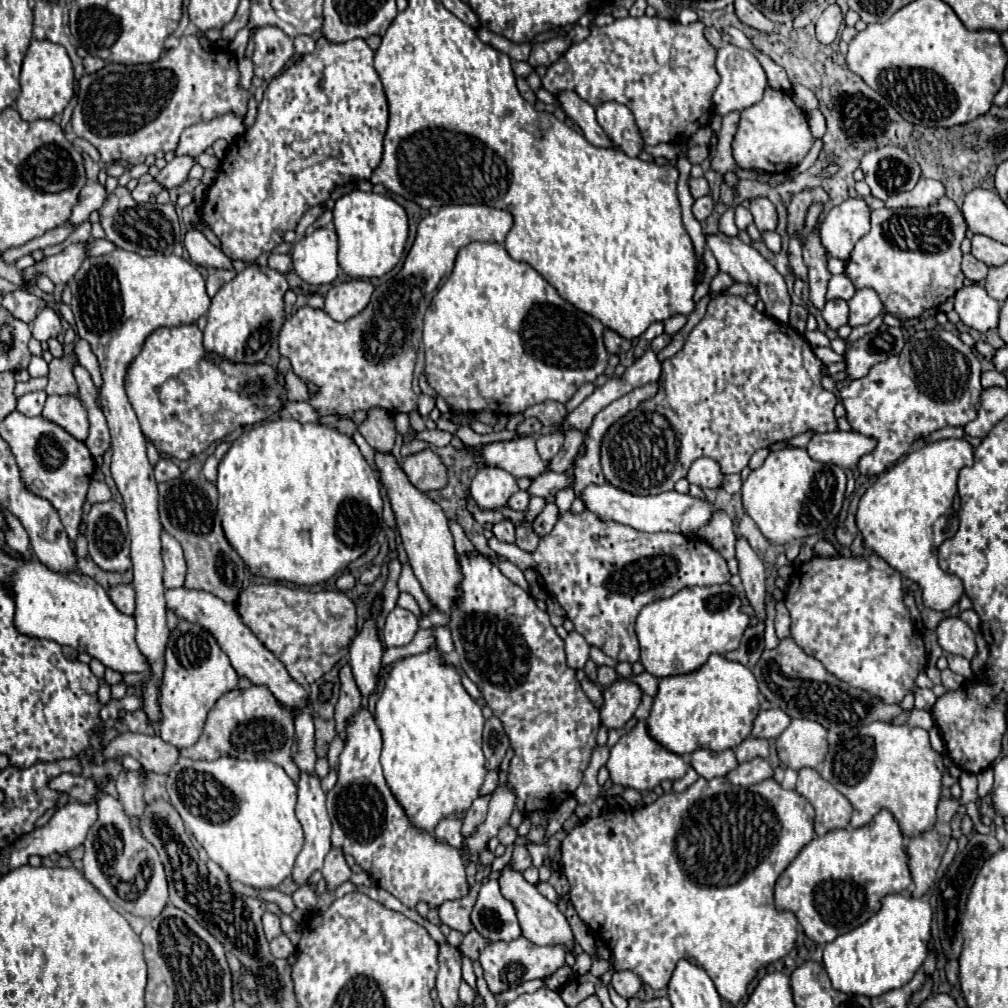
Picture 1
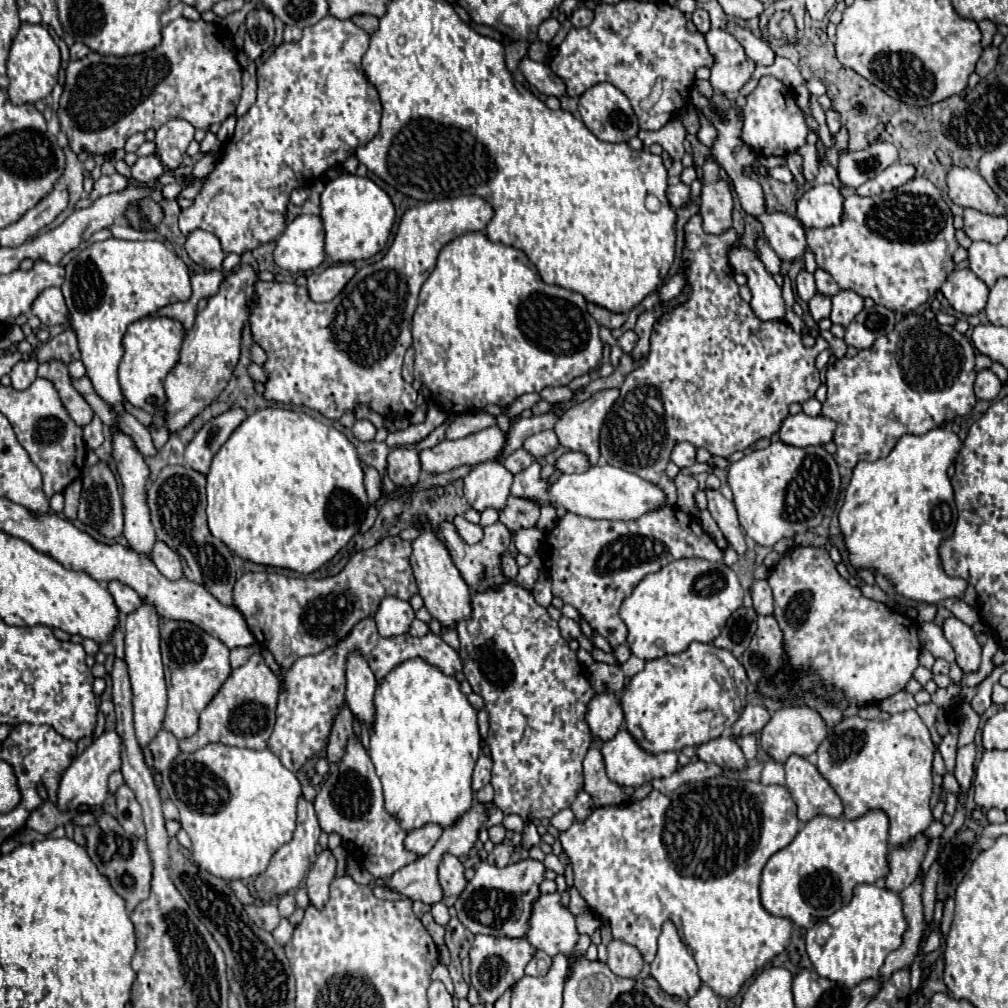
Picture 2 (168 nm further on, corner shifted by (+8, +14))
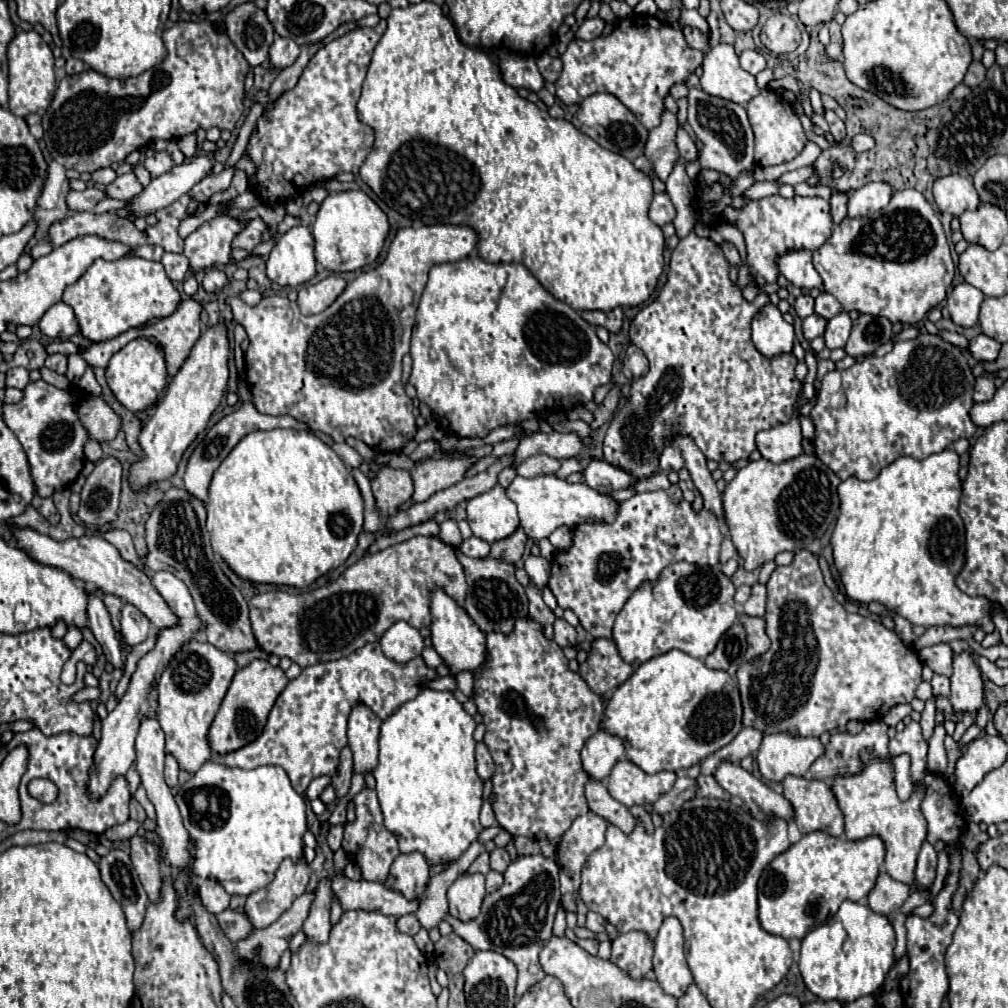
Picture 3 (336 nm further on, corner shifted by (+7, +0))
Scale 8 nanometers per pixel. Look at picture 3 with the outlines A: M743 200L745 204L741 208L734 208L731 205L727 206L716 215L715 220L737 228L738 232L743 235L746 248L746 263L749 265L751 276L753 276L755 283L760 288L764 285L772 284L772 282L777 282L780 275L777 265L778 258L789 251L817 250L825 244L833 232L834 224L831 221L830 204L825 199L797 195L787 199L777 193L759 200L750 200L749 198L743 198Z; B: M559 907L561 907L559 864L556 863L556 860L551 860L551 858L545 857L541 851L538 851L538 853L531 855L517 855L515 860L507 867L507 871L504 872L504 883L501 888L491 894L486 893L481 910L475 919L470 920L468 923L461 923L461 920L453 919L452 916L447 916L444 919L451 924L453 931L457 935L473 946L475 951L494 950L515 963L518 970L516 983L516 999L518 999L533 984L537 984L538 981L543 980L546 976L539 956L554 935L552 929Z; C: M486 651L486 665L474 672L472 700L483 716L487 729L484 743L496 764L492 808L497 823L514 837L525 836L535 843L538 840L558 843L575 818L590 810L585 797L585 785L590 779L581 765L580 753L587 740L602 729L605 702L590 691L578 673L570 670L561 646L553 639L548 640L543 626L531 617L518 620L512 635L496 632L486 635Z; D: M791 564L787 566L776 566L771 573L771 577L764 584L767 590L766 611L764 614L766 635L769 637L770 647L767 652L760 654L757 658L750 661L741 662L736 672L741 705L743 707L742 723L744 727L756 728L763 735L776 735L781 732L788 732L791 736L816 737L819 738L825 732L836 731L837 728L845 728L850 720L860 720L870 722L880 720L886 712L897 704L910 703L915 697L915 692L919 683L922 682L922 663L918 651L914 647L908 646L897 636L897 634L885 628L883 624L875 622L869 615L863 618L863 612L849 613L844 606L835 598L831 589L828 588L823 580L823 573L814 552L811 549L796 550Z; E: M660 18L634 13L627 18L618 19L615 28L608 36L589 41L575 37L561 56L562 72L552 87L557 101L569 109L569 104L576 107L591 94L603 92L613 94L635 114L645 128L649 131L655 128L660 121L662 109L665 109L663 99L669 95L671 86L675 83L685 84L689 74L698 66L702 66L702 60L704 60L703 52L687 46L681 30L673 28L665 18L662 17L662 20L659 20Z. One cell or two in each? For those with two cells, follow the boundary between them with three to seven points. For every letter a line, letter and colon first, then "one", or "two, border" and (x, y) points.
A: one
B: one
C: one
D: one
E: one

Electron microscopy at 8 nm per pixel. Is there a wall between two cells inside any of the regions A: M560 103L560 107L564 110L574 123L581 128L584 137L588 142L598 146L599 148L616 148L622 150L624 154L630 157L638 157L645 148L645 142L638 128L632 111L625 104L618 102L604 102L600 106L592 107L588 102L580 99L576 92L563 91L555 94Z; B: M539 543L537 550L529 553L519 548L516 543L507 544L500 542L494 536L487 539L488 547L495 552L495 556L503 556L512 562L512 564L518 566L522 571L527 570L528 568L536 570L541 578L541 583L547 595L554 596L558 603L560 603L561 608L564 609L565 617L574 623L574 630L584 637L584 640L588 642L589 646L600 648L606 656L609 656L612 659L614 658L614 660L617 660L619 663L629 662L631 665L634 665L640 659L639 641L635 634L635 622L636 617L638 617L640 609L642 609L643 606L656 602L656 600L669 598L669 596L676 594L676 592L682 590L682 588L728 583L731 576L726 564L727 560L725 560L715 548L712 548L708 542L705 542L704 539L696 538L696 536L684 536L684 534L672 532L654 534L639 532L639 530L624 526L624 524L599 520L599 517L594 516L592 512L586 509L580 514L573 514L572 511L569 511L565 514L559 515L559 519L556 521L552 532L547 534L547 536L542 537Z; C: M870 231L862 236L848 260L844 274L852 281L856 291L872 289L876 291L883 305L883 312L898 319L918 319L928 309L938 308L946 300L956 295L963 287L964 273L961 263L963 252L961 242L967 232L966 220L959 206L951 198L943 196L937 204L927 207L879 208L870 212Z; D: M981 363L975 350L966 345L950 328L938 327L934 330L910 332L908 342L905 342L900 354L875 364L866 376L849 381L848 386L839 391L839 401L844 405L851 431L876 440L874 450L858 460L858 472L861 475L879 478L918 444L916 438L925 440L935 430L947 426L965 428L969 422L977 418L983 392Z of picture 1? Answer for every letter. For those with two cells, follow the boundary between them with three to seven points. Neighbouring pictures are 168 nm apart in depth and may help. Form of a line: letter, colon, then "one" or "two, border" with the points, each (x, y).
A: two, border (595, 107), (594, 113), (597, 124), (612, 146)
B: one
C: one
D: one

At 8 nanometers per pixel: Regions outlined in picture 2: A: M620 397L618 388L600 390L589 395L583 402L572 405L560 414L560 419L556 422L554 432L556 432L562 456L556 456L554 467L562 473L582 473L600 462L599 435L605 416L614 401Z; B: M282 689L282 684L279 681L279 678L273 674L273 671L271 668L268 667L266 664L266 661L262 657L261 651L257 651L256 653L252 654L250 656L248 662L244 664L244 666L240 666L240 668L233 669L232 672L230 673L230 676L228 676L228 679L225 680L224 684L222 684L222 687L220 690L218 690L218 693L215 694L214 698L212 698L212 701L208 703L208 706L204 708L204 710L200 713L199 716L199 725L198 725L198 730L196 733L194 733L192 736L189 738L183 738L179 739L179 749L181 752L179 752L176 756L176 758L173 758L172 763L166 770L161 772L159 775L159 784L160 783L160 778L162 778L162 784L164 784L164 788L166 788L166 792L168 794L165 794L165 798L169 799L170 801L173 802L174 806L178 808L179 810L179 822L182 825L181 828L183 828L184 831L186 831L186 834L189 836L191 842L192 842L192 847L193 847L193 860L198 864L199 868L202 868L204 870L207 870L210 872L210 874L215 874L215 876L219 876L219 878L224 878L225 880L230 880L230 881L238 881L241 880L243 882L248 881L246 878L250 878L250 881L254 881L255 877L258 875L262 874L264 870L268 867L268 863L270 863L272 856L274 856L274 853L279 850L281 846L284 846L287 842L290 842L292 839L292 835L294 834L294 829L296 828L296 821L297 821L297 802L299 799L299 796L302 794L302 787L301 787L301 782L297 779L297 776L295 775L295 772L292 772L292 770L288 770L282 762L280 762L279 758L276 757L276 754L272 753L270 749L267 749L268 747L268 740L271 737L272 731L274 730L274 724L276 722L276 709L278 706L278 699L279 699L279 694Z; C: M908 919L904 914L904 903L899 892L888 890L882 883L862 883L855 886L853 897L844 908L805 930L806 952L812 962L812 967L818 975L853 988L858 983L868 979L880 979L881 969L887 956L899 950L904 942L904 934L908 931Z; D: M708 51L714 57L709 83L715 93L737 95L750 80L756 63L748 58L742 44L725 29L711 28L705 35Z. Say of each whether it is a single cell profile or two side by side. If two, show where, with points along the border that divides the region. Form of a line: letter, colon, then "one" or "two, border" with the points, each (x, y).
A: two, border (562, 450), (566, 449), (582, 453), (590, 465)
B: two, border (266, 749), (255, 749), (216, 741), (198, 747), (191, 752), (181, 752)
C: one
D: one

